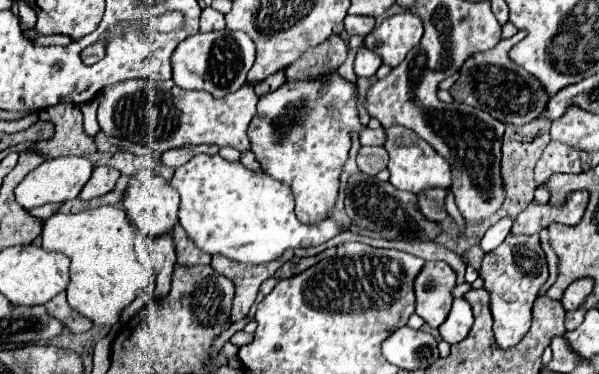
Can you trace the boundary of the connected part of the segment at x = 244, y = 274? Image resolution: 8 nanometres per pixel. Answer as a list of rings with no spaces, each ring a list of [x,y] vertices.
[[[286,250],[280,258],[272,260],[270,264],[240,264],[236,260],[228,260],[226,256],[212,256],[212,262],[210,266],[230,278],[234,282],[234,288],[236,288],[236,296],[234,296],[234,304],[232,304],[232,314],[230,314],[230,322],[238,322],[242,320],[250,306],[254,304],[256,300],[256,294],[258,294],[258,288],[260,284],[274,276],[274,272],[294,256],[294,250]]]

